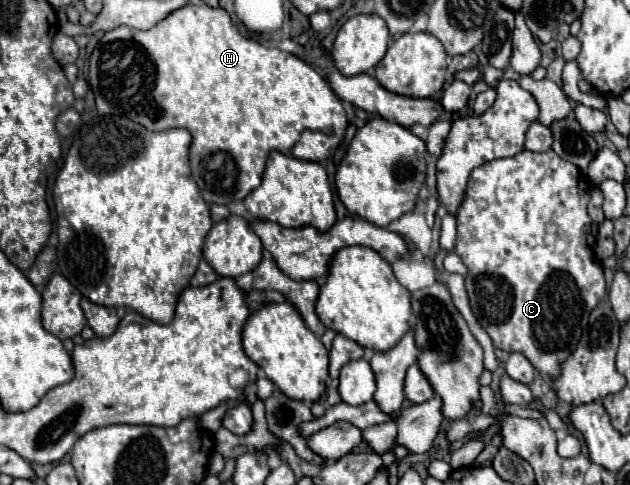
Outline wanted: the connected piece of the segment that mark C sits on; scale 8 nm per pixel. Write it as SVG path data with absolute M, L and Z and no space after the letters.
M523 150L511 158L491 160L475 168L457 210L455 252L467 266L465 288L477 322L491 336L495 348L521 352L551 380L561 374L561 364L579 344L585 320L589 320L591 310L605 296L603 266L595 260L589 242L589 188L591 184L583 172L575 164L559 158L553 150L539 154Z

